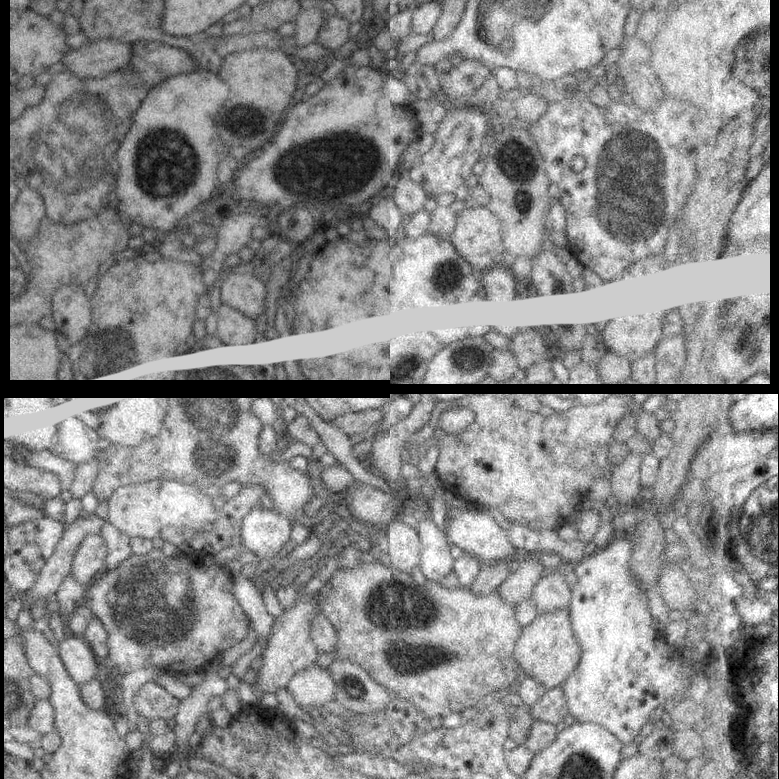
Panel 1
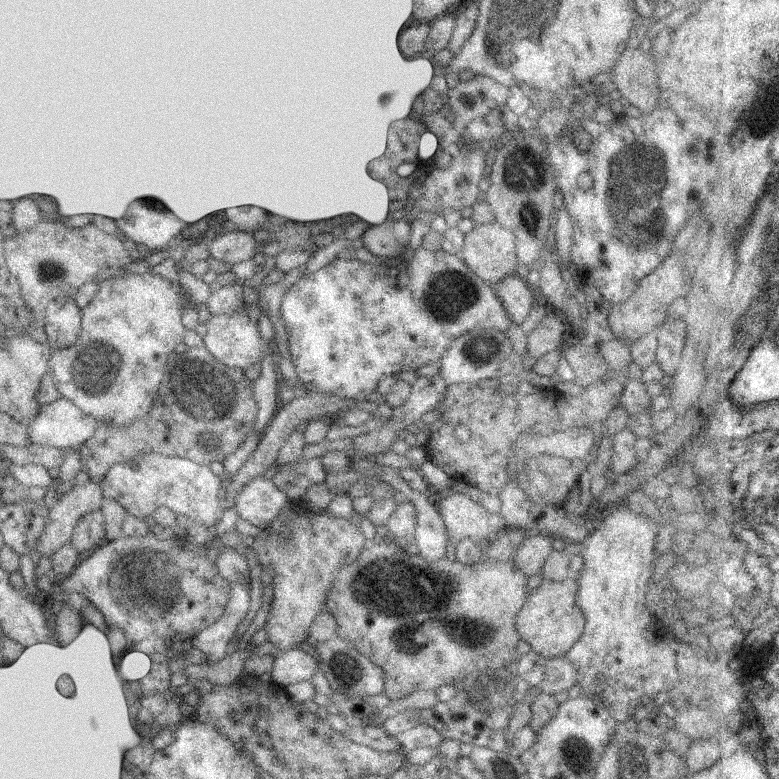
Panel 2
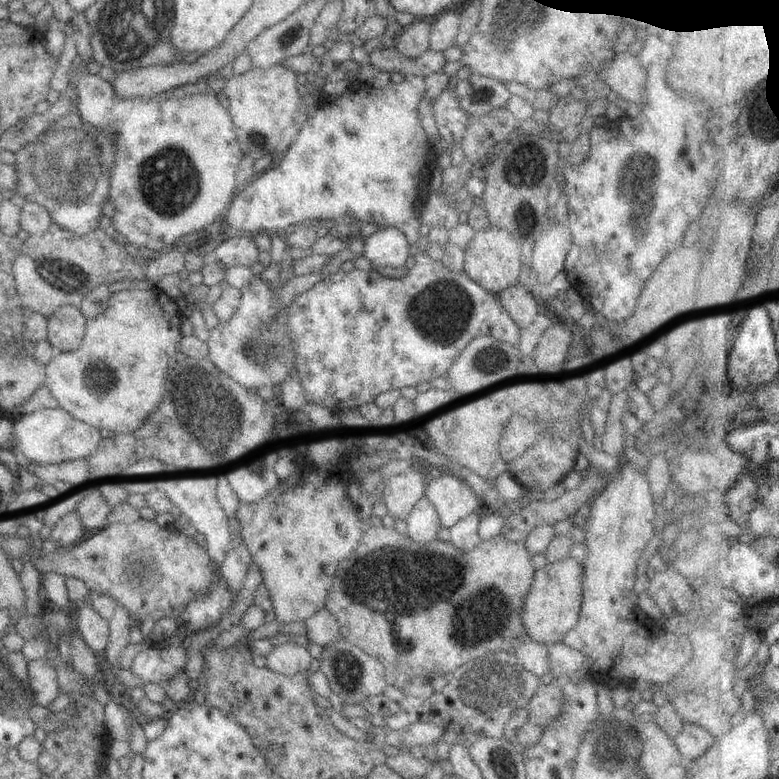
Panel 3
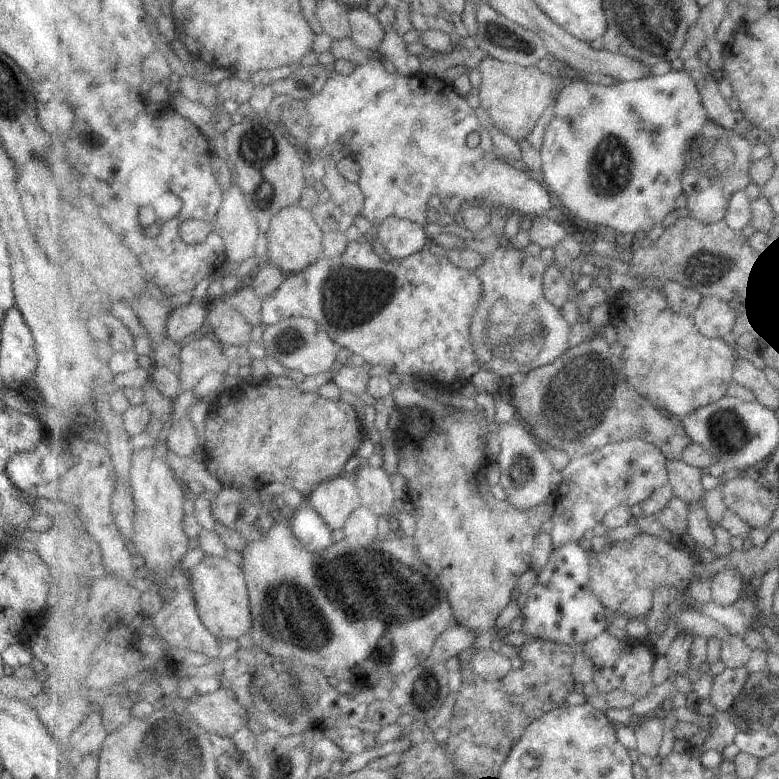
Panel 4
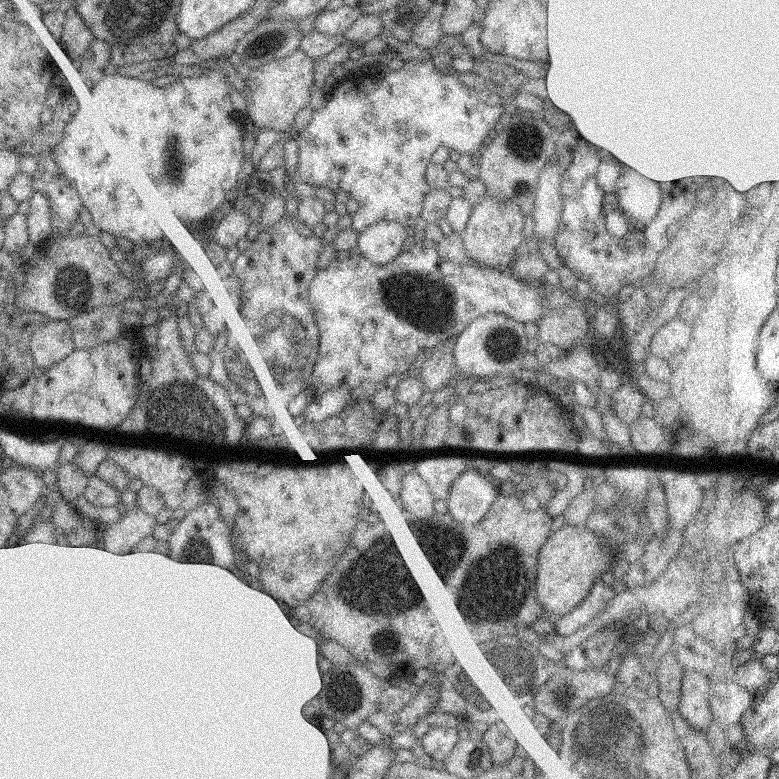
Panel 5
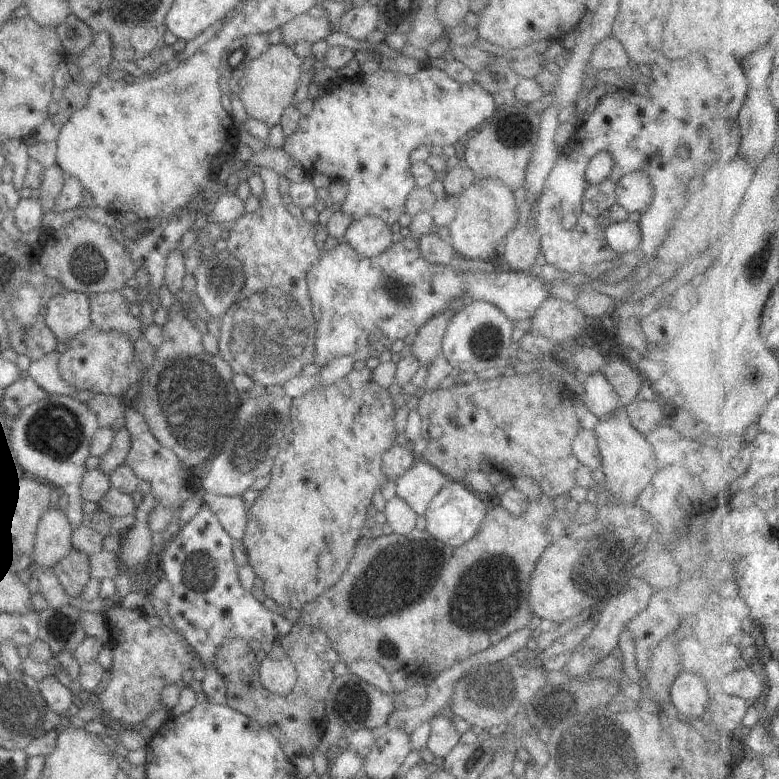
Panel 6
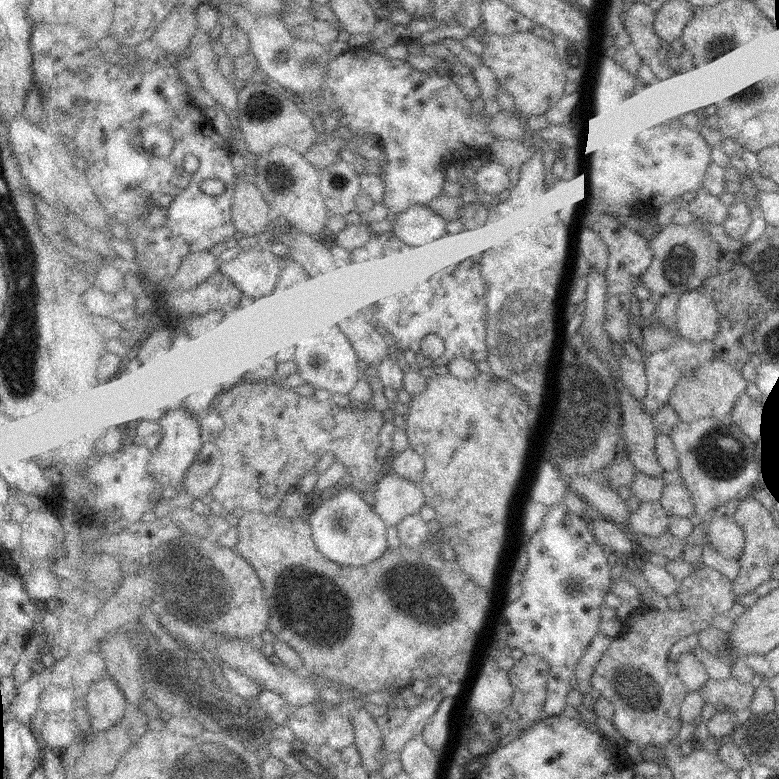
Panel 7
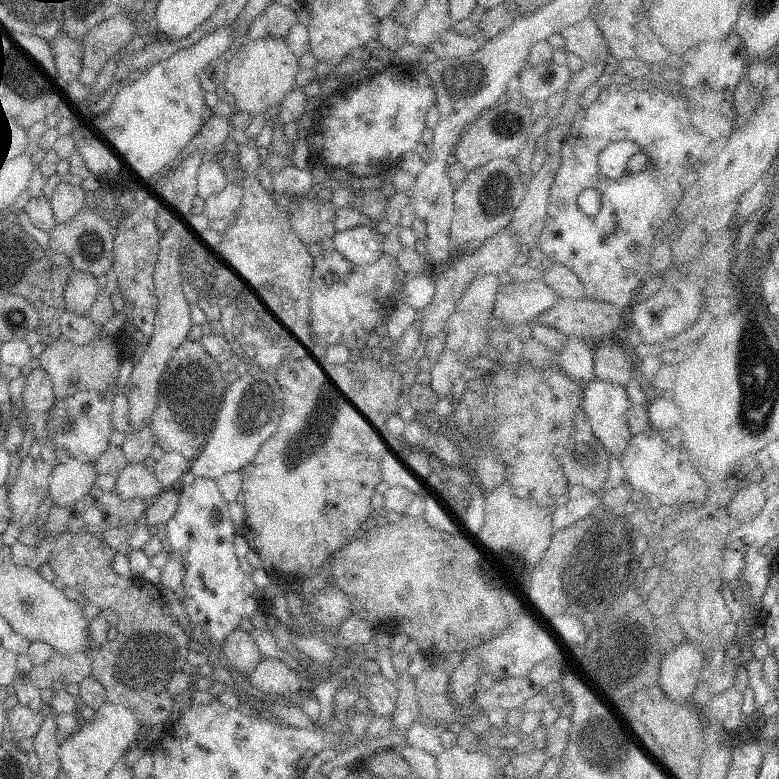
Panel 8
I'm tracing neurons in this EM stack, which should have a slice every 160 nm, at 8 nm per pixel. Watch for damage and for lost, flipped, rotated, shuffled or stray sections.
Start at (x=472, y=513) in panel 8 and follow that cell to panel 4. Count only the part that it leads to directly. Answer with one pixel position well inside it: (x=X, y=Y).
(x=308, y=527)

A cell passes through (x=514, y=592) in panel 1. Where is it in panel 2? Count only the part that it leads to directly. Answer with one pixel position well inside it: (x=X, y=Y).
(x=535, y=548)

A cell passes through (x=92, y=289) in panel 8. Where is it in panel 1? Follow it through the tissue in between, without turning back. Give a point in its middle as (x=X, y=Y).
(x=70, y=307)

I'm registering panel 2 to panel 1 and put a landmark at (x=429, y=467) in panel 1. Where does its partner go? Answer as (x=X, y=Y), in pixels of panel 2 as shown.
(x=429, y=456)

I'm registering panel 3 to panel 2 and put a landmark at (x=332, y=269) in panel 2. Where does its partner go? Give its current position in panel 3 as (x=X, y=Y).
(x=336, y=281)

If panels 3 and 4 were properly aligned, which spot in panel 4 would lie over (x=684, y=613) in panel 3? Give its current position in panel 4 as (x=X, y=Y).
(x=92, y=621)

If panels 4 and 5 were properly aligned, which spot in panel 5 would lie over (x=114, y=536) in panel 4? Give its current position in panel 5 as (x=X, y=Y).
(x=671, y=510)

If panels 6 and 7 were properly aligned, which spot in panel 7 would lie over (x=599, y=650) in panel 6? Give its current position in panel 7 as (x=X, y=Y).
(x=201, y=673)

